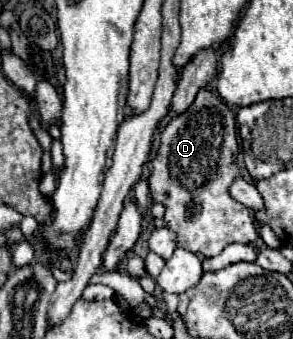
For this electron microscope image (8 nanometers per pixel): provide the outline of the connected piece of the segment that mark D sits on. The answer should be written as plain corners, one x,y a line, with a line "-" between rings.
202,89
194,103
182,115
174,117
160,135
160,149
152,161
152,175
148,177
152,199
166,207
164,223
178,233
178,245
192,253
202,253
204,257
214,257
222,253
232,243
252,243
258,237
252,209
244,207
230,195
232,181
240,175
234,153
238,153
236,139
236,115
230,107
214,93

